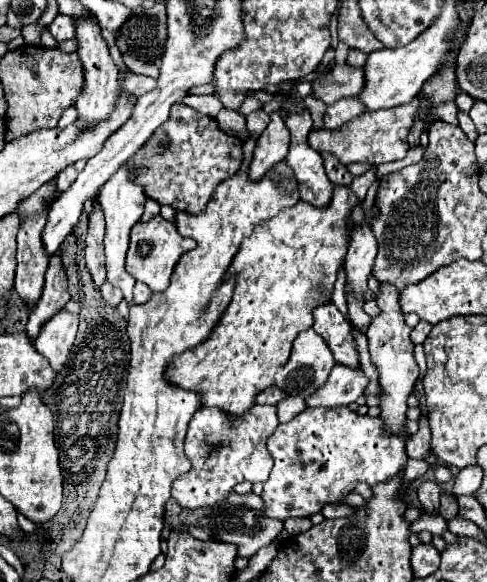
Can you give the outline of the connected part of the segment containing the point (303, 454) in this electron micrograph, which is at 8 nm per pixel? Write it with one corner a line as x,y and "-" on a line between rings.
308,407
298,413
290,423
278,425
278,429
268,439
268,451
274,459
274,469
270,479
264,483
262,501
264,513
272,519
286,521
288,517
310,517
318,513
326,503
342,503
344,495
354,491
356,481
366,481
368,485
376,485
394,477
398,471
406,467
408,455
404,451
404,437
384,433
382,421
370,415
358,415
356,411
342,409
322,409

